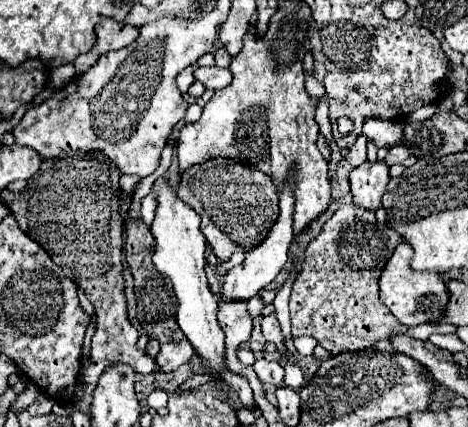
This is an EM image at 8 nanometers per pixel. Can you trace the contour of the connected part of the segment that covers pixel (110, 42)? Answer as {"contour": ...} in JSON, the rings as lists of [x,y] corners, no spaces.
{"contour":[[[103,18],[99,22],[99,26],[95,26],[95,34],[97,34],[95,46],[73,62],[77,76],[85,74],[103,54],[107,54],[111,50],[121,50],[121,48],[129,46],[131,42],[135,42],[135,38],[139,36],[139,28],[125,26],[121,22],[111,22],[111,18]]]}

